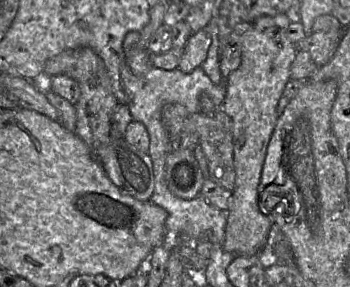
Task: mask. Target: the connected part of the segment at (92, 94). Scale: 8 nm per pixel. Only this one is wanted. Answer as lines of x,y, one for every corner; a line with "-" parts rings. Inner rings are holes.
89,47
68,49
47,60
44,72
51,76
64,74
78,82
81,95
75,104
77,121
74,133
86,143
97,158
97,149
111,139
110,119
119,104
103,59

